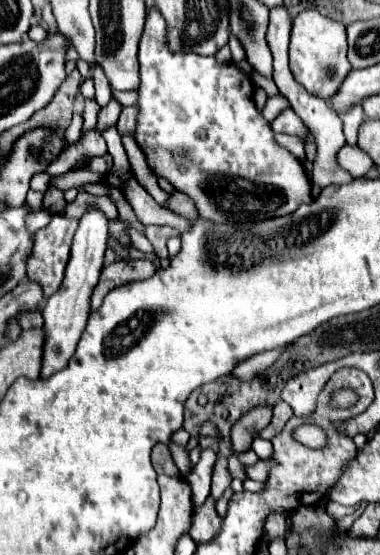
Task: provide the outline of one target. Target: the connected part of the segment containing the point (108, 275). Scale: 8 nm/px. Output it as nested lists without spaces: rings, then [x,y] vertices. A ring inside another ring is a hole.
[[[122,258],[122,260],[116,260],[108,266],[104,266],[102,274],[100,274],[100,282],[96,284],[94,288],[94,294],[92,294],[92,300],[90,300],[90,312],[98,310],[104,296],[120,286],[120,284],[128,284],[128,282],[134,282],[134,280],[144,280],[144,278],[150,278],[152,274],[156,272],[156,266],[150,262],[150,260],[132,260],[132,258]]]

